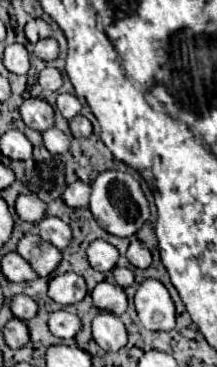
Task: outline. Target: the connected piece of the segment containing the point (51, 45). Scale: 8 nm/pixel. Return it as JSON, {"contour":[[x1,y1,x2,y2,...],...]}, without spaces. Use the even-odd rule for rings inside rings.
{"contour":[[44,38,44,40,40,40,40,42,34,44,34,54,38,58,46,60,46,62,54,60,58,56,58,52,60,52,60,48,58,48,58,42,54,38]]}

